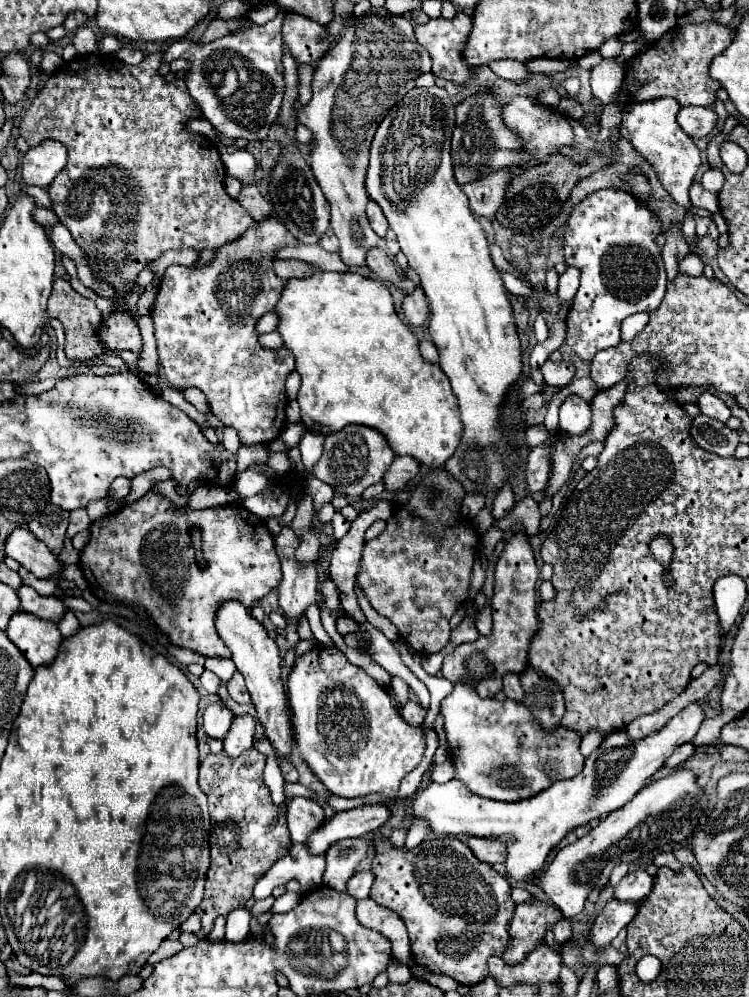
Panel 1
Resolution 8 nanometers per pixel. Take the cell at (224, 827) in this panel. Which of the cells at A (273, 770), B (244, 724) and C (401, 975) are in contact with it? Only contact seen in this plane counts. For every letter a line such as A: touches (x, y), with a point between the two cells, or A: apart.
A: touches (268, 786)
B: touches (238, 756)
C: apart

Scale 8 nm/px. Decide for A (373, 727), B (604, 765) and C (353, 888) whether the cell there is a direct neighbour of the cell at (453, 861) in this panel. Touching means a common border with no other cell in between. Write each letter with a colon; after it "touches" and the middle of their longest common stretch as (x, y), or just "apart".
A: apart
B: touches (449, 836)
C: touches (372, 882)

